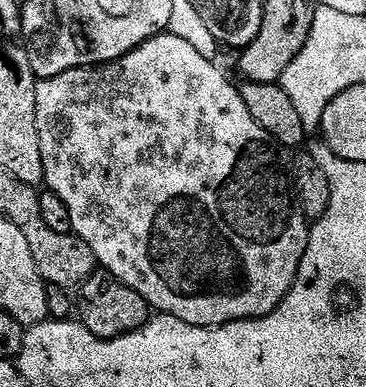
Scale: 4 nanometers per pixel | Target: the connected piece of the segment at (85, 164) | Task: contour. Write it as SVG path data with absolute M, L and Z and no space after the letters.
M164 34L162 36L154 36L152 40L147 40L143 43L140 48L135 48L129 54L125 54L116 60L111 60L107 64L96 64L90 68L65 70L65 74L57 74L48 80L39 80L36 86L36 128L40 134L41 160L44 163L45 184L53 194L57 194L57 198L61 198L61 202L65 202L65 206L69 206L72 233L80 236L89 246L89 250L93 250L96 265L102 271L107 272L113 278L117 278L125 286L137 290L137 294L141 294L141 298L145 298L145 302L150 304L156 313L166 314L173 318L181 318L181 322L189 322L189 326L201 326L202 328L216 328L229 322L255 320L258 316L268 316L282 302L285 294L289 294L289 290L295 284L295 279L299 277L301 258L305 258L305 250L311 237L309 221L304 218L303 211L300 210L295 199L293 185L288 173L284 169L282 172L278 168L279 156L275 153L277 151L276 145L267 132L261 130L261 126L257 126L257 122L253 122L253 114L249 114L249 109L246 108L238 87L234 83L231 85L230 78L217 65L218 63L215 60L210 60L201 54L197 54L197 50L193 50L193 46L189 46L189 42L185 42L183 39L170 34Z

